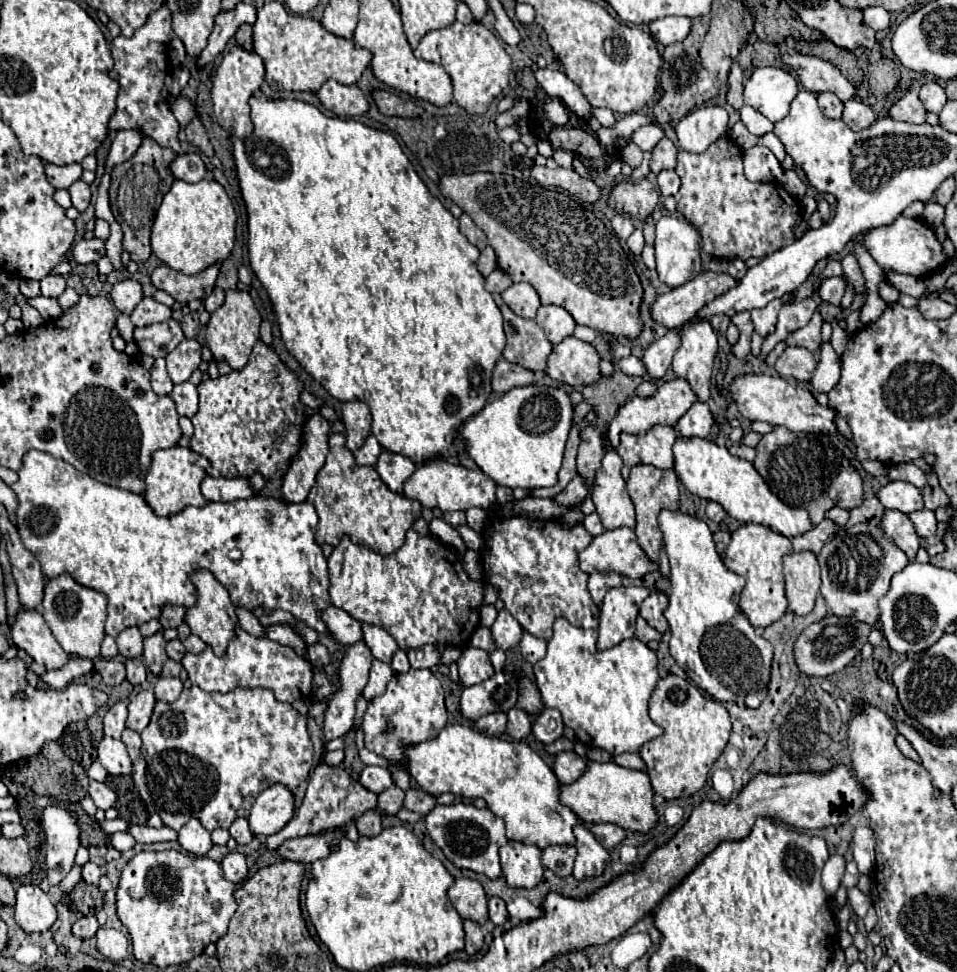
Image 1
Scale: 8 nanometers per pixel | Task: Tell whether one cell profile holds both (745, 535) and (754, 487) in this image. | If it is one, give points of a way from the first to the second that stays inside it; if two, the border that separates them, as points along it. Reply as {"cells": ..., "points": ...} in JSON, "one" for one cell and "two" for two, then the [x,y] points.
{"cells":"two","points":[[742,524],[756,523],[764,525],[775,531],[775,533],[780,533],[791,540]]}

